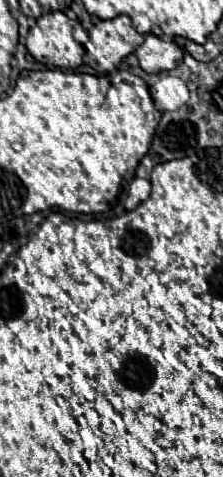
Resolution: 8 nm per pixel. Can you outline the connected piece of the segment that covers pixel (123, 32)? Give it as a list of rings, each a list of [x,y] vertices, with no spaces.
[[[128,16],[94,20],[94,26],[88,34],[89,40],[84,45],[84,63],[100,75],[111,73],[144,40],[144,36],[136,32]]]

